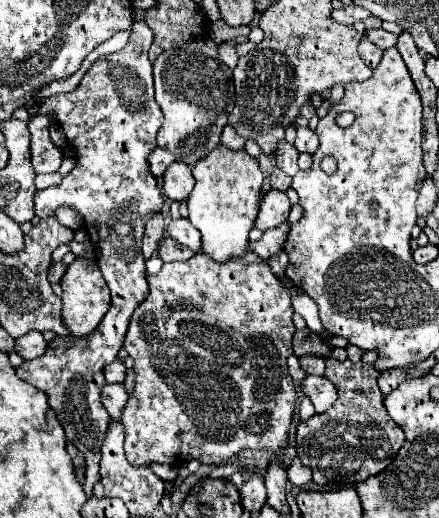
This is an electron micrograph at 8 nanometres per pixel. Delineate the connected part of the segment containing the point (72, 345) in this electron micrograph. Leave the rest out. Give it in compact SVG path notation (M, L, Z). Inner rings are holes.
M135 20L129 36L129 44L125 50L111 54L107 58L97 58L95 64L89 68L89 72L83 76L79 86L69 92L69 94L59 94L47 100L41 100L39 106L29 104L29 114L55 114L55 122L65 130L67 144L75 150L77 154L77 164L75 168L63 178L59 186L51 186L45 190L35 192L35 214L39 218L49 218L55 214L57 206L73 206L85 220L87 228L97 228L97 230L87 230L91 244L97 250L97 262L101 266L103 278L111 290L111 308L89 336L75 338L55 338L49 342L47 352L35 360L23 362L23 366L17 368L17 376L25 380L27 384L43 390L49 396L49 406L57 414L59 422L65 428L67 440L77 446L79 452L85 456L85 492L87 498L93 496L93 486L99 482L99 460L101 460L101 444L103 436L107 434L109 428L109 414L105 406L101 404L101 388L107 384L103 370L107 364L111 364L125 340L129 320L133 310L141 304L141 300L147 294L147 272L145 272L145 260L141 254L141 238L145 232L145 222L155 214L161 212L163 208L163 196L161 188L155 180L155 176L149 170L147 156L155 150L155 134L161 128L163 114L159 112L159 104L155 102L153 96L153 64L147 58L147 52L153 44L153 32L143 20Z

